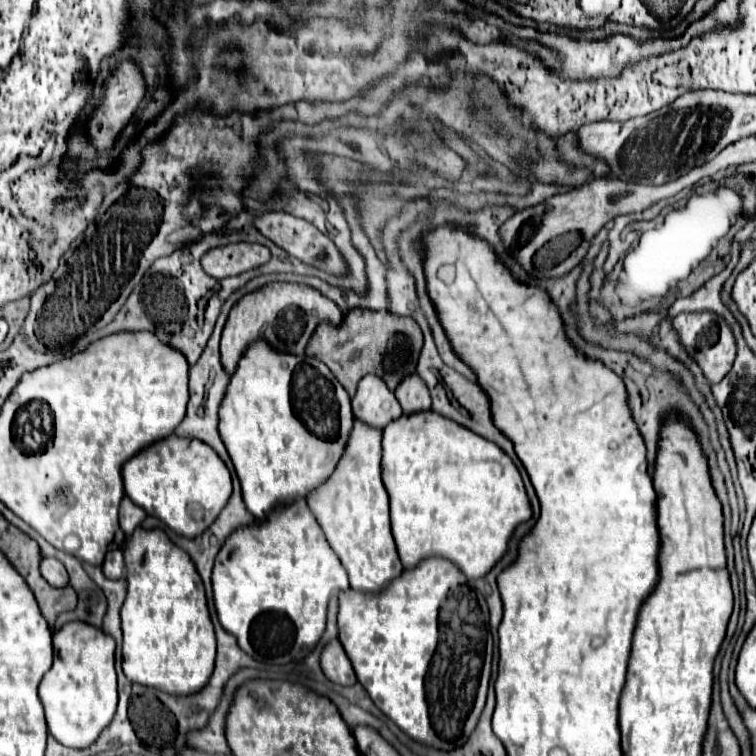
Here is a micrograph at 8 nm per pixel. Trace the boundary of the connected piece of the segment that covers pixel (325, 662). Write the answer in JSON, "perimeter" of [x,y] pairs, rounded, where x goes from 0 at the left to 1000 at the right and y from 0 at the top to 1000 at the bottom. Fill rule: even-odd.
{"perimeter":[[[446,844],[427,854],[425,884],[435,899],[440,899],[451,907],[464,907],[472,899],[467,881],[464,881],[464,876],[462,876],[462,870],[459,870],[459,865]]]}

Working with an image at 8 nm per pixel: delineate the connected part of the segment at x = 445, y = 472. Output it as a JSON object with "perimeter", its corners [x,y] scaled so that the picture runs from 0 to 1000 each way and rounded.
{"perimeter":[[[573,542],[533,548],[509,563],[507,640],[515,651],[520,712],[536,751],[546,751],[565,735],[589,735],[602,743],[620,767],[636,765],[657,746],[663,733],[668,733],[681,696],[702,685],[700,659],[676,606],[657,587]]]}

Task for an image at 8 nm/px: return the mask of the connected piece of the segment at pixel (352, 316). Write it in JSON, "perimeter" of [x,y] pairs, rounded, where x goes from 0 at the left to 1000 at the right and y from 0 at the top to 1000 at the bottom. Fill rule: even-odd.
{"perimeter":[[[467,407],[454,418],[448,431],[425,426],[409,447],[403,468],[427,476],[462,524],[467,524],[472,505],[483,495],[499,495],[507,500],[512,492],[517,492],[517,484],[530,484],[530,500],[546,495],[557,458],[560,442],[544,418],[525,418],[512,410]]]}

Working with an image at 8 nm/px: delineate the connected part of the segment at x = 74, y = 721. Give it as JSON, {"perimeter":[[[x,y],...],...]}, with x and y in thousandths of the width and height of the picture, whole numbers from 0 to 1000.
{"perimeter":[[[94,820],[70,836],[73,873],[67,886],[57,894],[52,905],[52,923],[60,934],[60,950],[65,968],[86,987],[115,989],[128,979],[134,966],[149,952],[155,937],[155,892],[152,892],[152,847],[134,831],[126,831],[107,820]]]}

